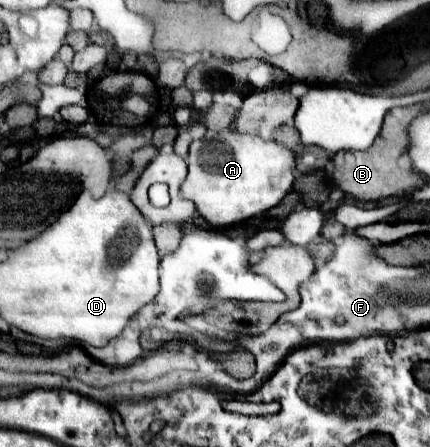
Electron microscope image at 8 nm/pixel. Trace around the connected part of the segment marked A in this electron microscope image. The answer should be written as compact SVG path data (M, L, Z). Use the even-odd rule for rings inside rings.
M222 131L210 139L194 141L186 161L188 177L182 183L182 193L194 201L198 213L214 227L266 213L290 193L296 179L296 153L292 149L238 131Z

